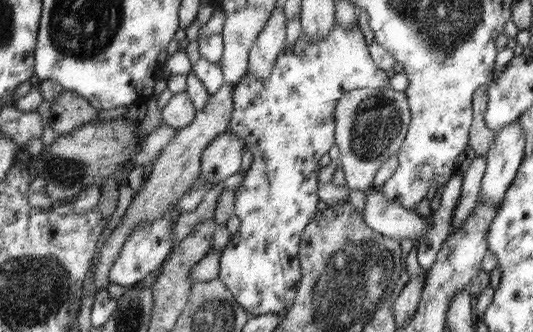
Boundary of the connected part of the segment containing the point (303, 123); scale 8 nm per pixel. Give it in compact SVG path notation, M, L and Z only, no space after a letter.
M356 19L356 24L351 30L345 30L340 27L338 22L334 26L334 30L330 32L329 36L326 36L319 42L309 42L306 39L306 34L301 32L293 49L286 46L282 53L277 57L275 64L273 65L272 73L269 75L268 80L260 80L246 73L243 79L235 84L234 88L234 114L228 133L237 136L241 142L243 142L245 151L250 151L253 155L253 159L247 172L243 172L243 182L241 186L235 189L235 216L239 218L240 227L237 234L232 235L229 244L221 251L220 266L221 270L218 275L218 279L223 280L228 289L233 292L233 296L236 296L236 300L240 302L243 307L248 311L251 316L259 316L267 313L278 314L279 316L285 316L289 308L292 307L297 294L297 284L301 281L301 268L299 260L299 243L303 242L304 231L307 230L309 222L315 219L315 212L317 212L317 176L319 176L319 162L321 158L329 152L329 148L336 144L336 110L335 104L339 103L339 100L346 94L357 88L384 88L388 86L391 74L384 70L379 70L375 66L375 62L371 60L369 52L367 52L367 40L363 38L363 32L359 29L359 24Z

